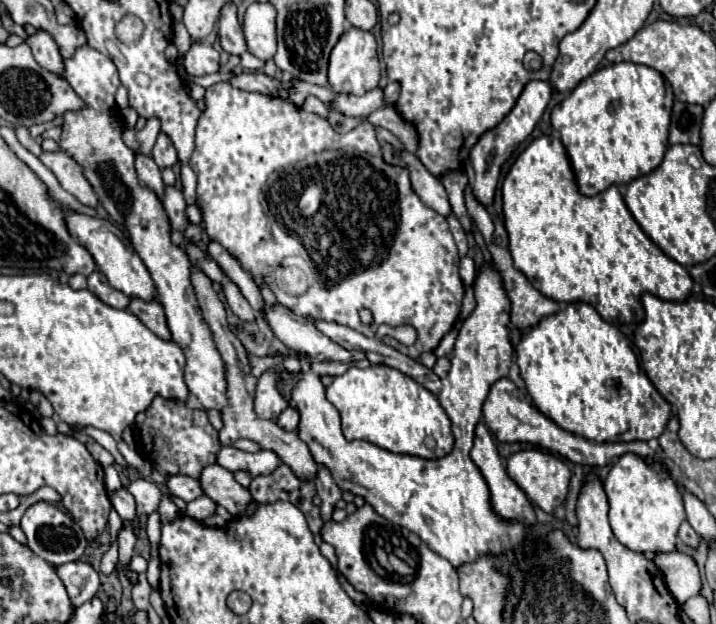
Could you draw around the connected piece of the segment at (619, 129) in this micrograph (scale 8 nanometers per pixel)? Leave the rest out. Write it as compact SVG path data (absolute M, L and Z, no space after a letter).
M620 62L590 74L552 108L552 126L562 136L584 196L596 196L612 184L626 184L660 166L668 148L672 102L670 84L660 72Z

